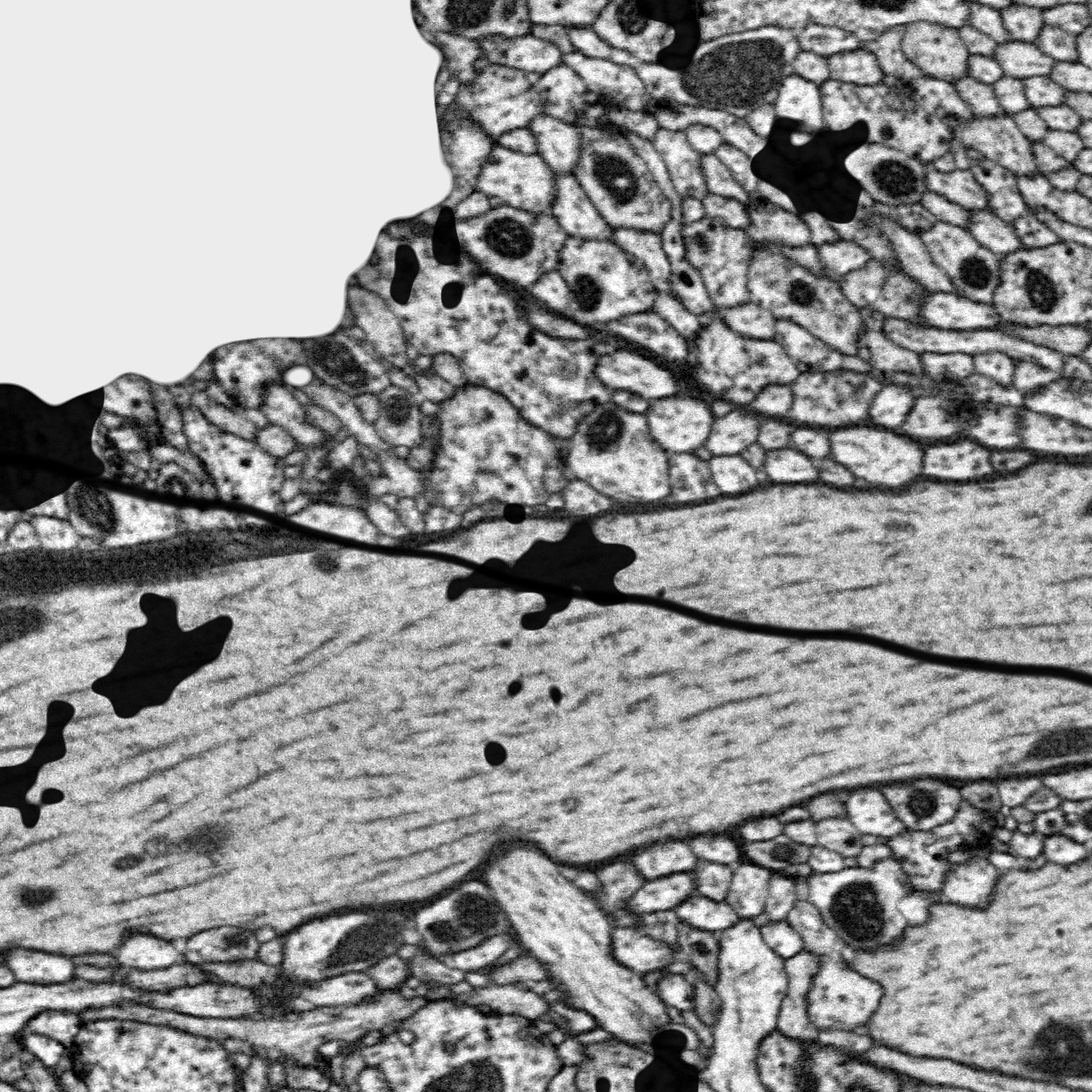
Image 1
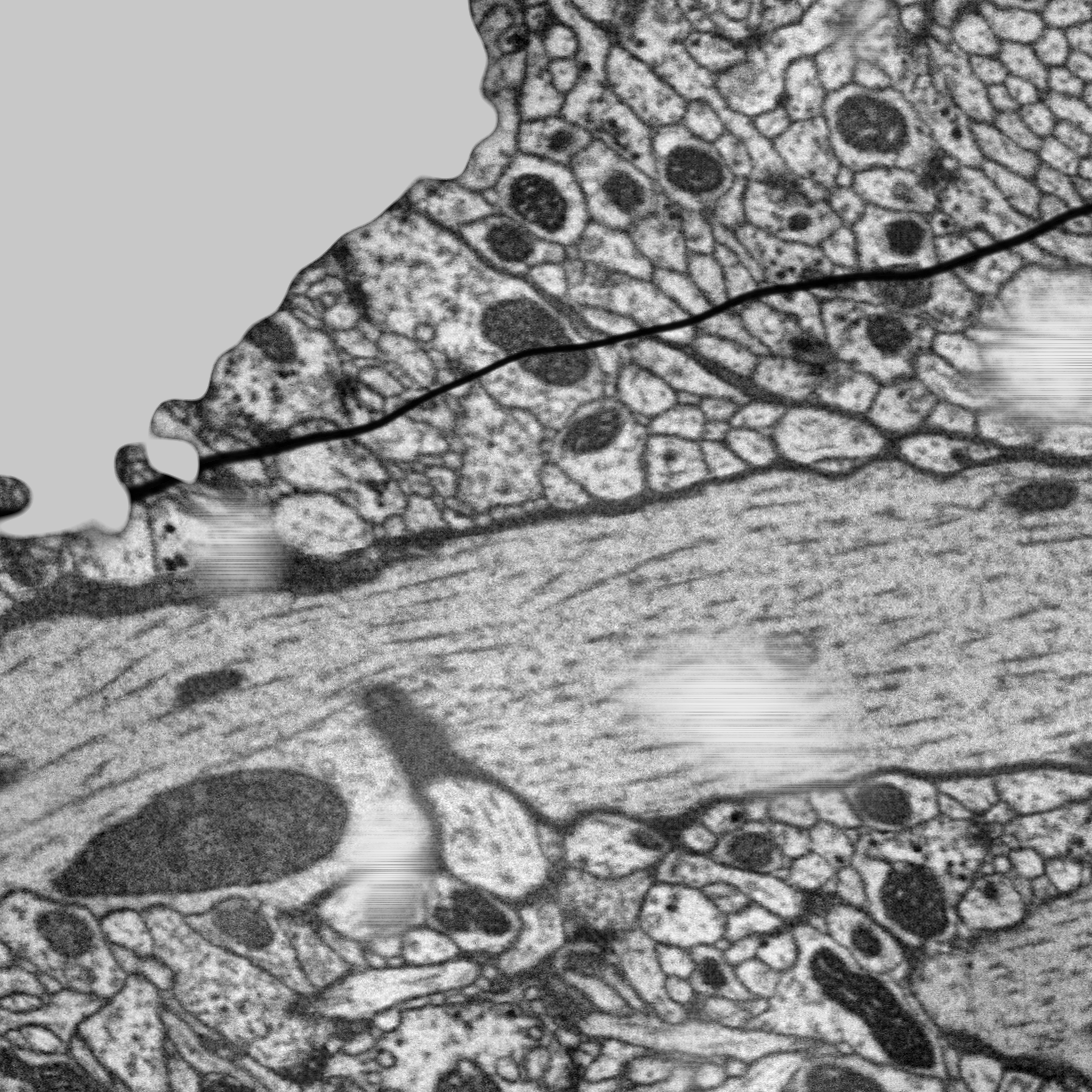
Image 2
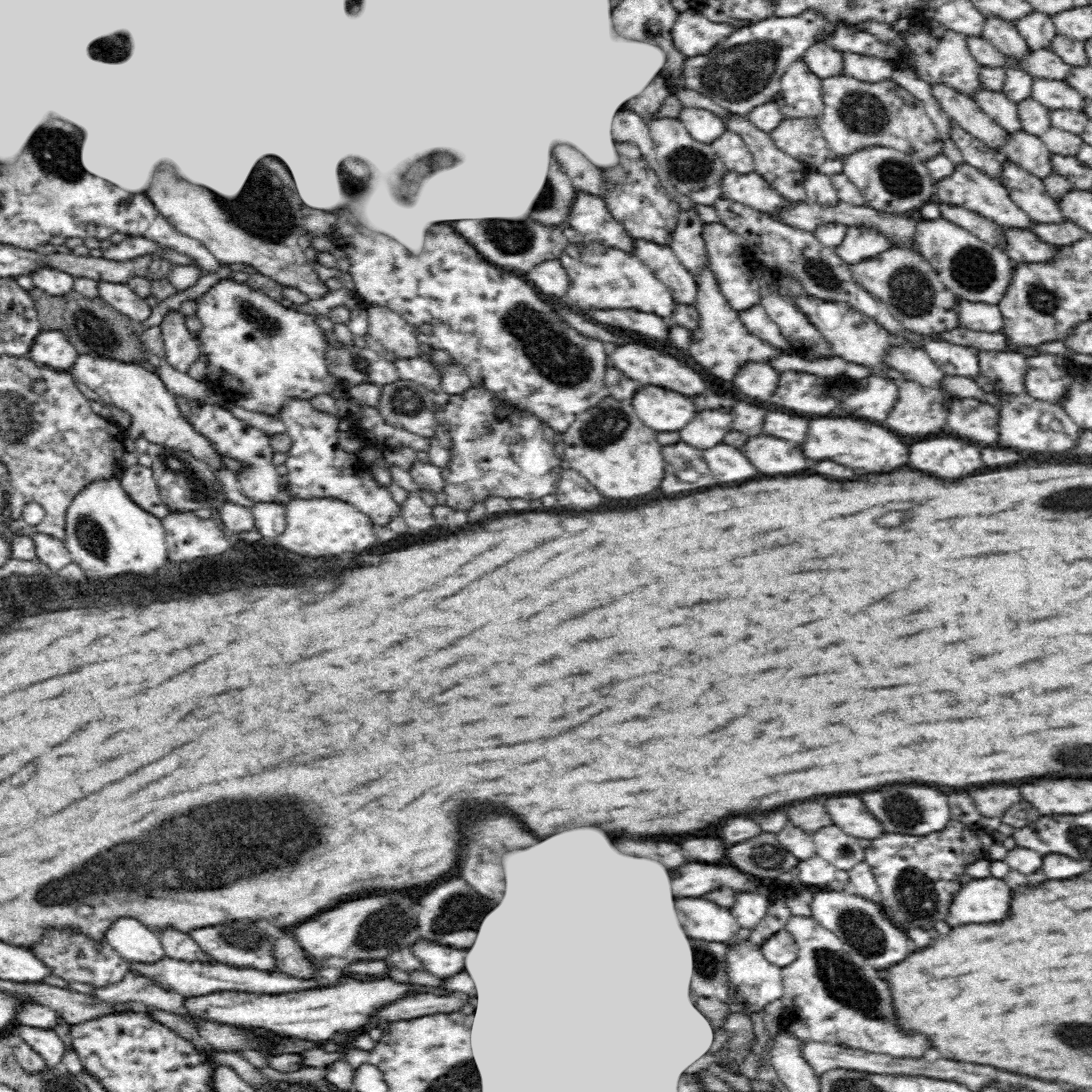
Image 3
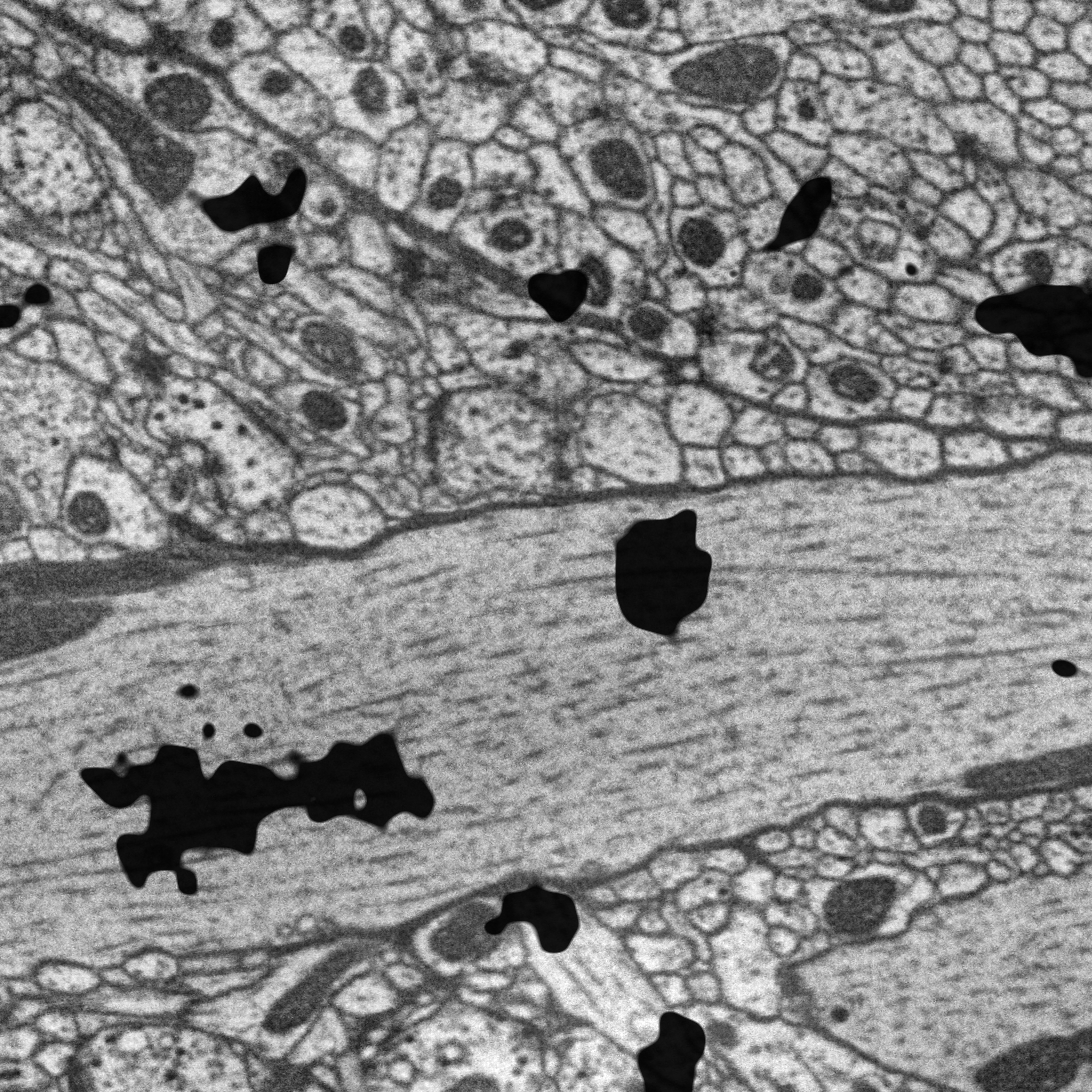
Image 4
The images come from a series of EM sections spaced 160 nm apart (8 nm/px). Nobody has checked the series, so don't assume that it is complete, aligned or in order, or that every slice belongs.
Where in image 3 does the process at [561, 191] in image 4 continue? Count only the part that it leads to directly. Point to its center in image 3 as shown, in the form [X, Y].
[591, 221]

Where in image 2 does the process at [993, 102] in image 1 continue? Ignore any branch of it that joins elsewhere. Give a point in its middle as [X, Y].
[1011, 124]

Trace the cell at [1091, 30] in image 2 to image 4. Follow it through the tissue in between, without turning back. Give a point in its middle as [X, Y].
[1066, 12]

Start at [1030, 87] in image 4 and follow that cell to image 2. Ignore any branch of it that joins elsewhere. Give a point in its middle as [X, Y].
[1065, 108]

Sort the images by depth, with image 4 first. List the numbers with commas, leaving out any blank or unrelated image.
4, 1, 3, 2

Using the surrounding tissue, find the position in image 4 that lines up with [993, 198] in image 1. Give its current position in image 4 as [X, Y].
[994, 194]

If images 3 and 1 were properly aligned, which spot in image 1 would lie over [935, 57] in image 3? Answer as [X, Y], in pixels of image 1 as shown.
[935, 59]

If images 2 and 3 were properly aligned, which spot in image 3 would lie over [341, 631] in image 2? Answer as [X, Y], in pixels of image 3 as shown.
[343, 639]

